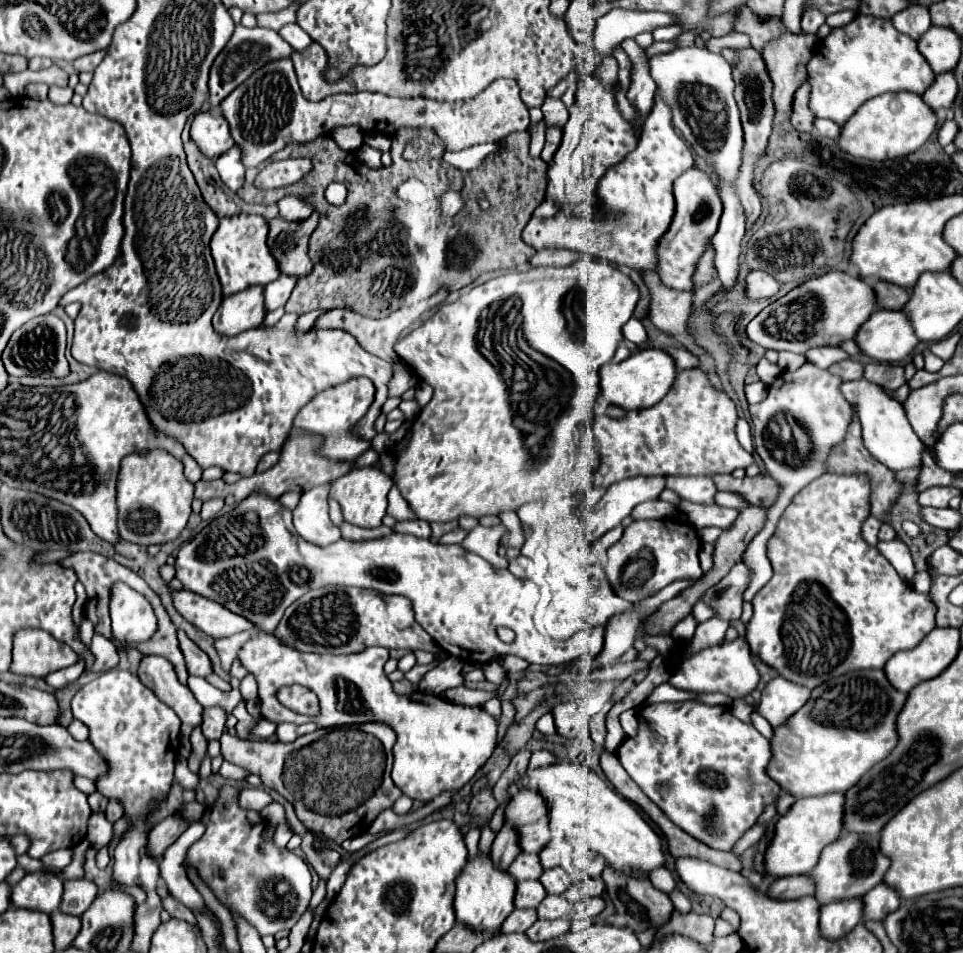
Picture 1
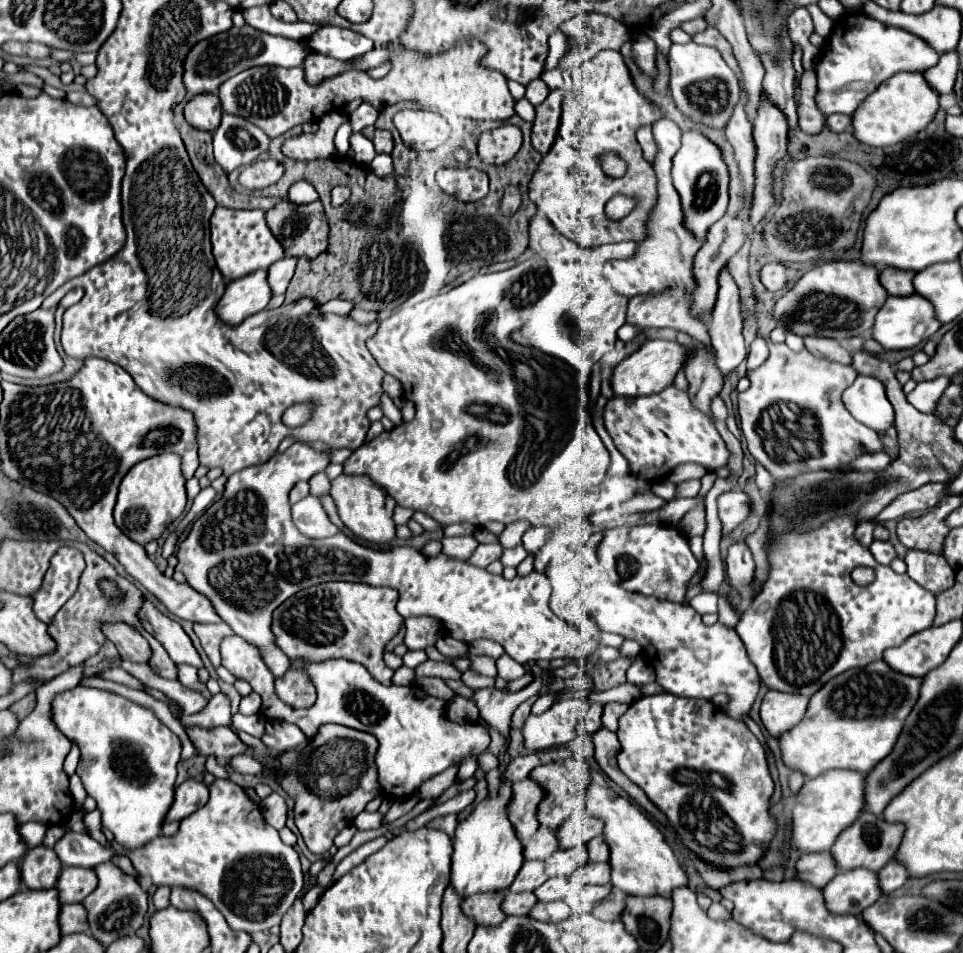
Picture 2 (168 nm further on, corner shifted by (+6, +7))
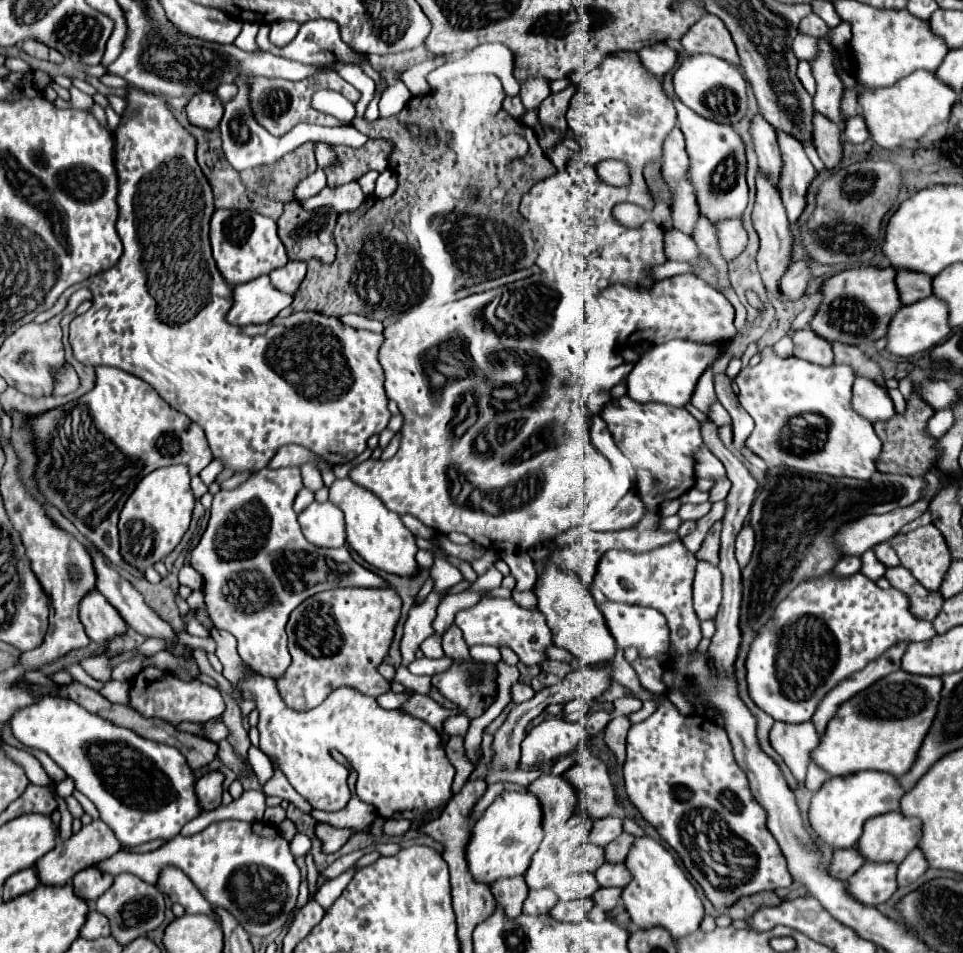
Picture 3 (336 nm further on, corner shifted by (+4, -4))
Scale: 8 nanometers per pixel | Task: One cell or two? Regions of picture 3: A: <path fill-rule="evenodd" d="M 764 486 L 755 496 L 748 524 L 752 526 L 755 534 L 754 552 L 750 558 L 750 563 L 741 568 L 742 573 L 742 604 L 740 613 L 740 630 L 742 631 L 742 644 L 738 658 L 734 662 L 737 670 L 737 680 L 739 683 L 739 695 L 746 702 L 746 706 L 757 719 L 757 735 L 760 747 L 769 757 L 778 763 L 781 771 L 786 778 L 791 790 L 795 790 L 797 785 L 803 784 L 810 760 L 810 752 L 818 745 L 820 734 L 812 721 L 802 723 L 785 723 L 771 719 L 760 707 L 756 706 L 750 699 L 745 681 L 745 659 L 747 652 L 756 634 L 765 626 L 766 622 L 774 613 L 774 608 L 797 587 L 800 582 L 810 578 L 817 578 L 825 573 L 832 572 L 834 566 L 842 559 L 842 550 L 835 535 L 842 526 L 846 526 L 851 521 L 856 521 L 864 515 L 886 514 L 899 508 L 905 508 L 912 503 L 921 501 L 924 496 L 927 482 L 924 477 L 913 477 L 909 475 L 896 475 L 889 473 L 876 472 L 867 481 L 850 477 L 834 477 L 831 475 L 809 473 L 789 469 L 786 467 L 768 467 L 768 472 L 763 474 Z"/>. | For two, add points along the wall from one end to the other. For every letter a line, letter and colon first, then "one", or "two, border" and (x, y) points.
A: two, border (774, 720), (768, 732), (769, 745), (798, 784)

